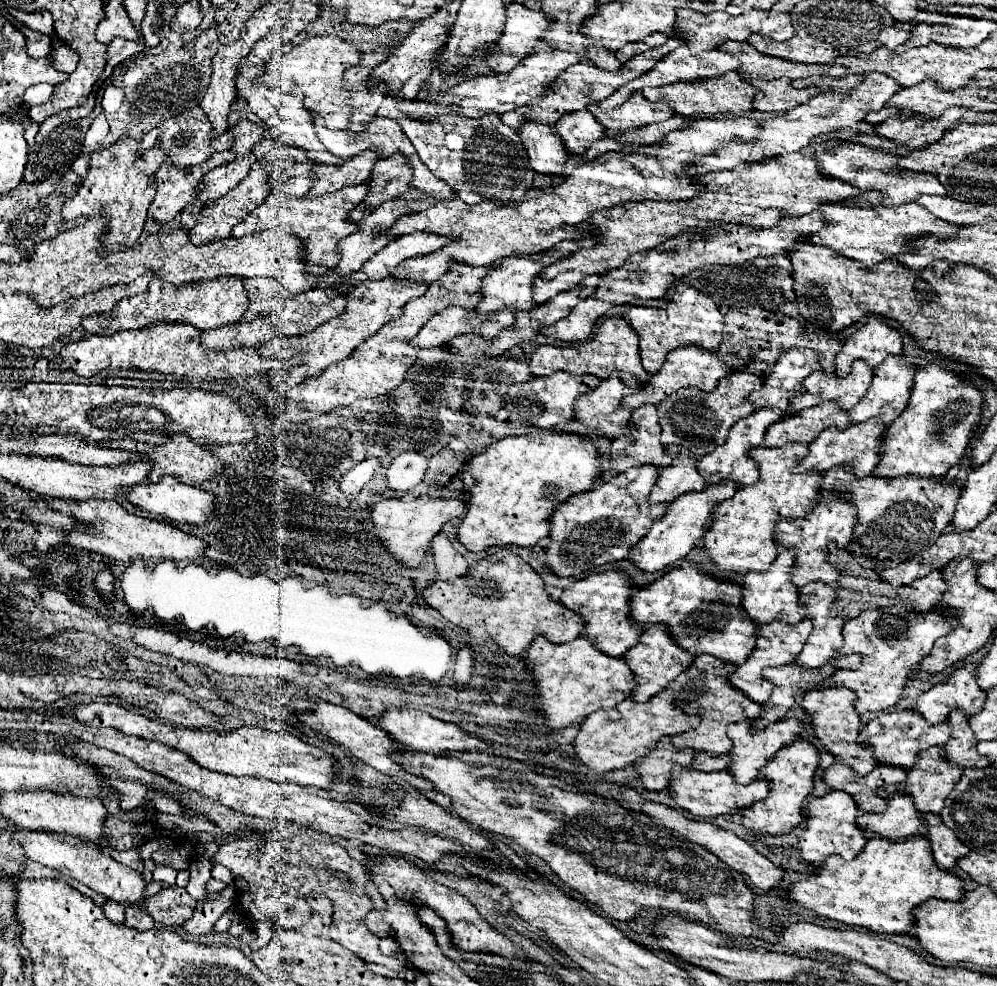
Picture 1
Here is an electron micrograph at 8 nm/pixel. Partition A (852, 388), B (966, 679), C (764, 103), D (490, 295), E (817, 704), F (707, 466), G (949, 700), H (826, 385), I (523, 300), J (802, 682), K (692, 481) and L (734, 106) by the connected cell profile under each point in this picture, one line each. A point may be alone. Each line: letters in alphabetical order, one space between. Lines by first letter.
A H
B G
C
D I
E
F
J
K
L

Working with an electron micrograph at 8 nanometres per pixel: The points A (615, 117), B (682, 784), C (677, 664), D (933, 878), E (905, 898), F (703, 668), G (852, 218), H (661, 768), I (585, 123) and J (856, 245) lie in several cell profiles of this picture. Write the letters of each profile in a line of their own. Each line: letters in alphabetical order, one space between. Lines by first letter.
A
B
C
D E
F
G J
H
I

